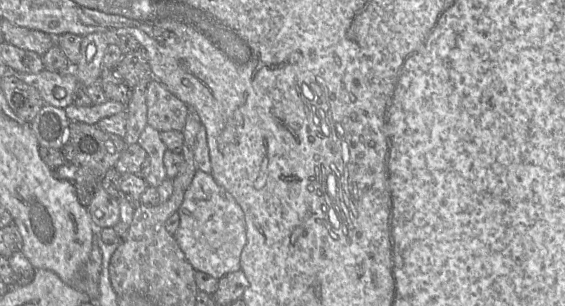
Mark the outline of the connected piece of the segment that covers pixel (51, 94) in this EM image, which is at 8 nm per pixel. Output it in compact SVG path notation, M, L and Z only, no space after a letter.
M43 70L37 74L17 73L17 76L34 87L45 104L63 109L73 104L74 93L81 86L72 70L66 73Z

